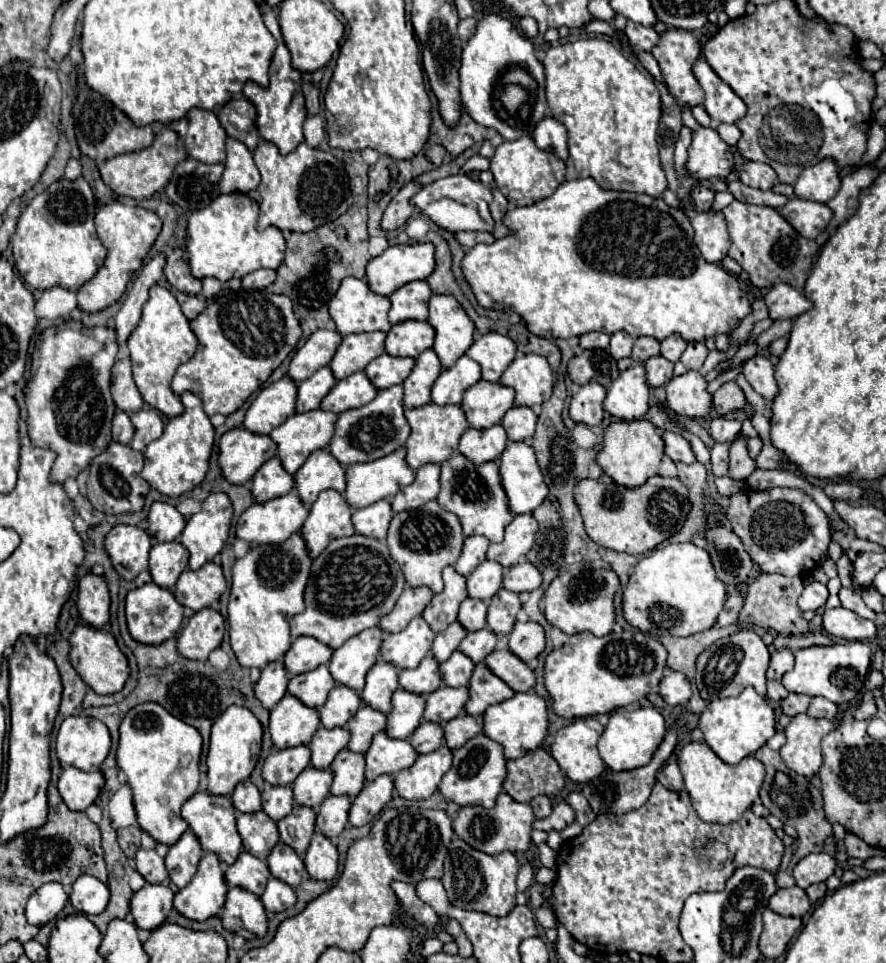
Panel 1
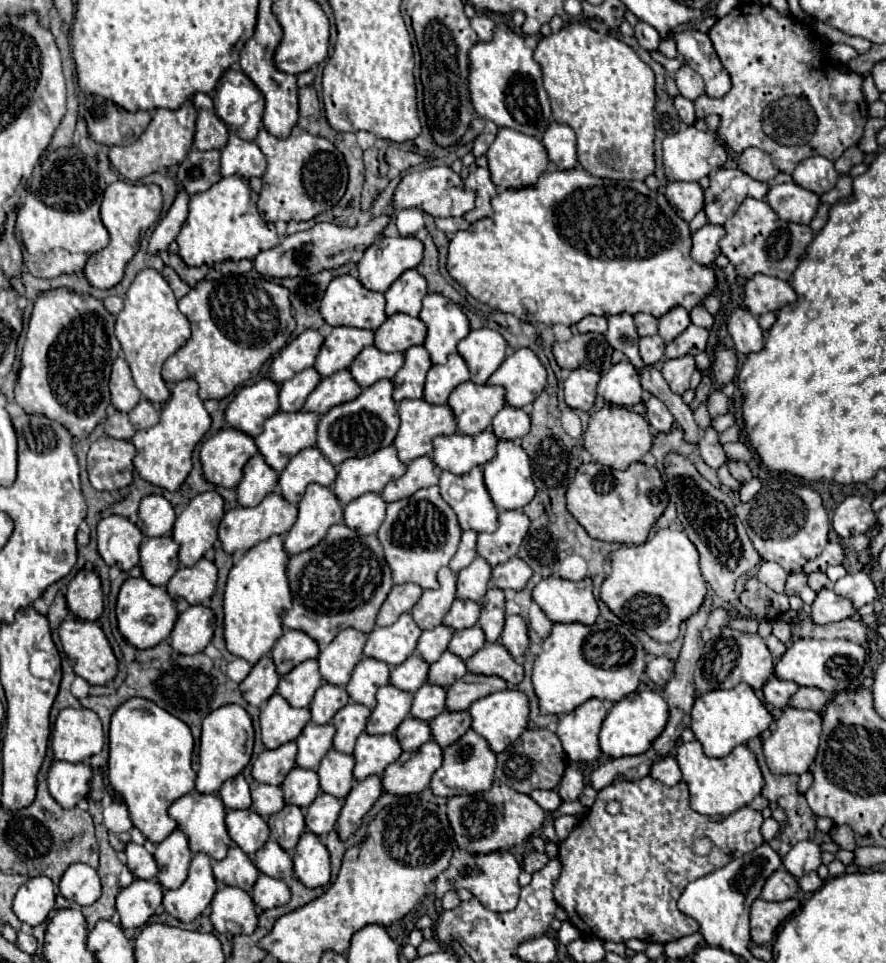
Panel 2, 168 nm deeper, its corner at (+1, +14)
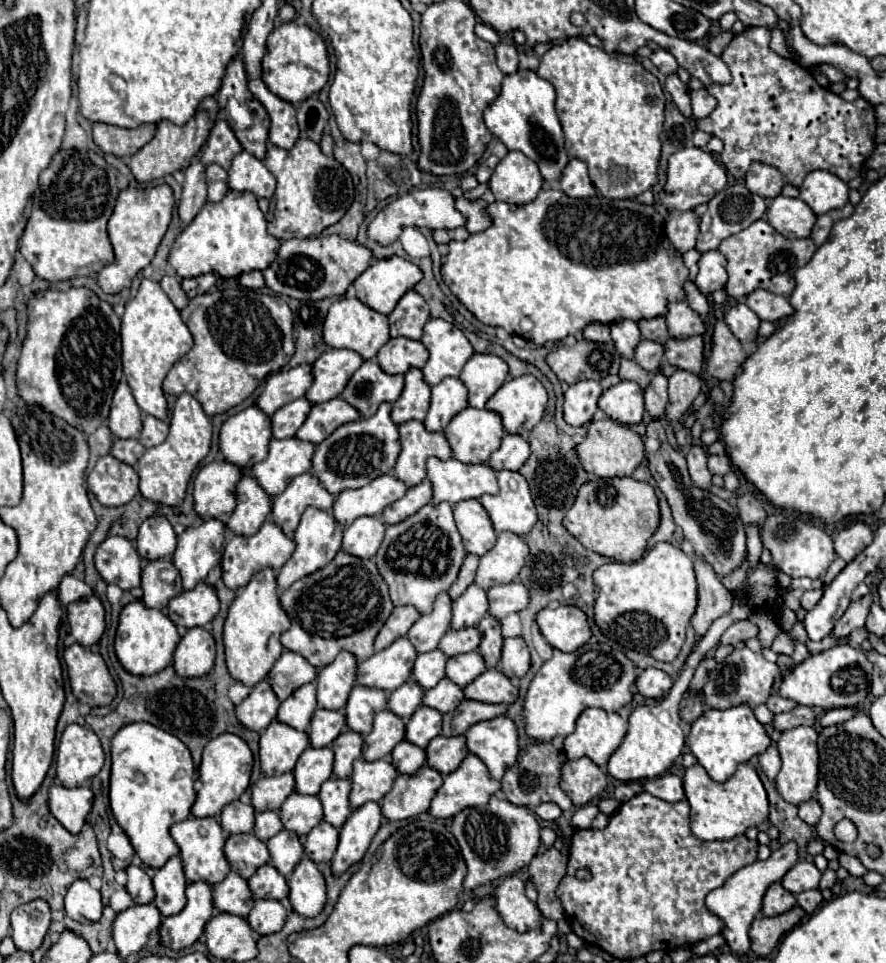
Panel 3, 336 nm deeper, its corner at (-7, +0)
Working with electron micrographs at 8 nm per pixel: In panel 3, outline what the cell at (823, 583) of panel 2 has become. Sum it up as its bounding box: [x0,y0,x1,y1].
[800,590,822,610]

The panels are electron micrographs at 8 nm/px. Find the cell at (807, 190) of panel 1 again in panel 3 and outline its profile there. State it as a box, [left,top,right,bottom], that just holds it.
[800,170,848,216]

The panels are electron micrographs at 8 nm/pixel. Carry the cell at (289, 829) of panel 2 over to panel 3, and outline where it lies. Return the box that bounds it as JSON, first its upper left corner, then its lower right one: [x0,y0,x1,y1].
[266,830,304,876]

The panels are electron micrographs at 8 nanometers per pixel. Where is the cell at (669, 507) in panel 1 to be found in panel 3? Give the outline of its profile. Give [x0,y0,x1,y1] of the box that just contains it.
[562,476,660,562]

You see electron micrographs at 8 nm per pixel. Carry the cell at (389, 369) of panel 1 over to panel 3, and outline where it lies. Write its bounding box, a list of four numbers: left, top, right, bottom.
[340,360,404,418]

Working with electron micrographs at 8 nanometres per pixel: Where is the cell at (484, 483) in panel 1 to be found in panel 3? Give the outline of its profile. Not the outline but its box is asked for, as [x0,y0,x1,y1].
[454,500,496,556]

